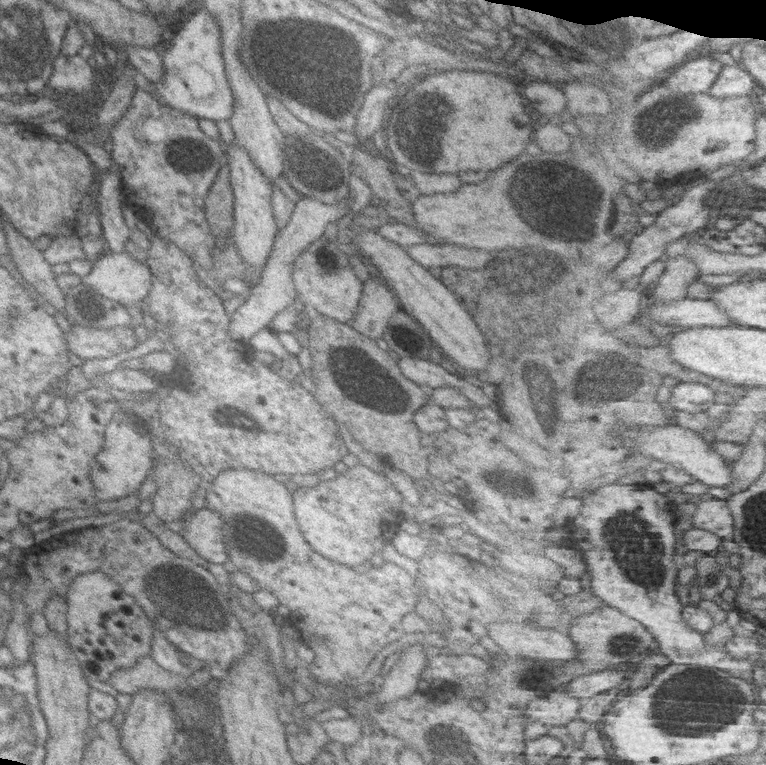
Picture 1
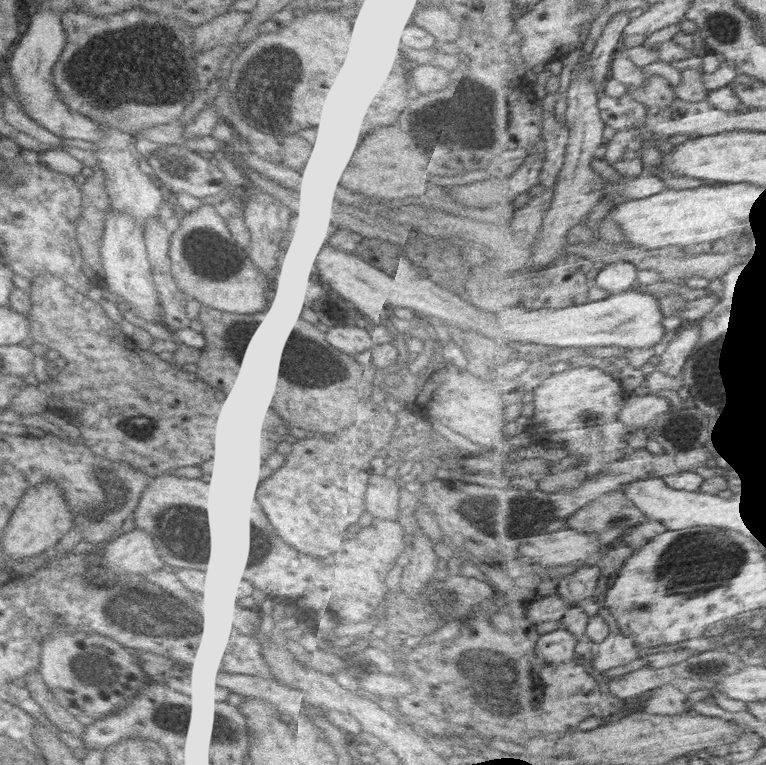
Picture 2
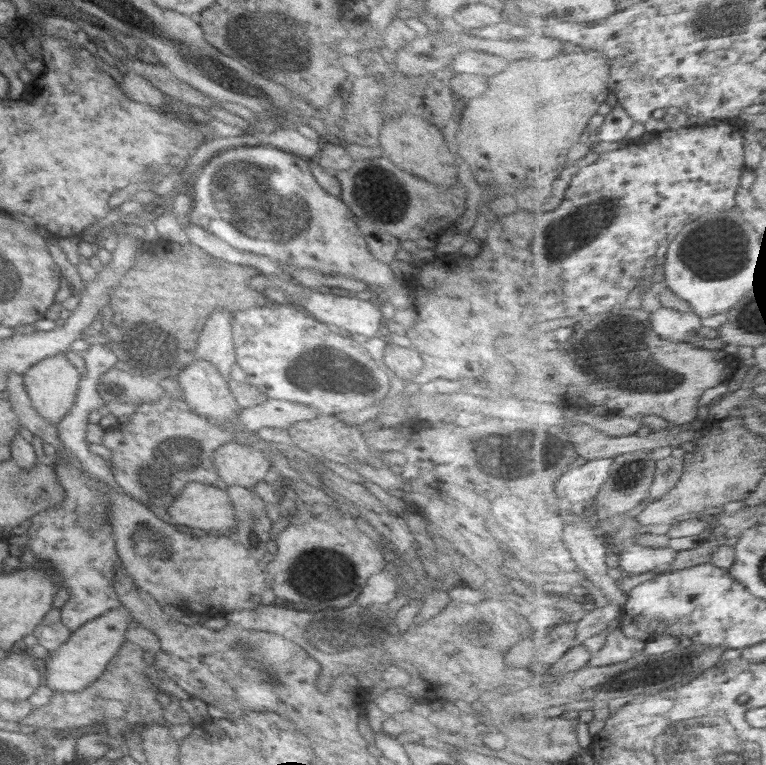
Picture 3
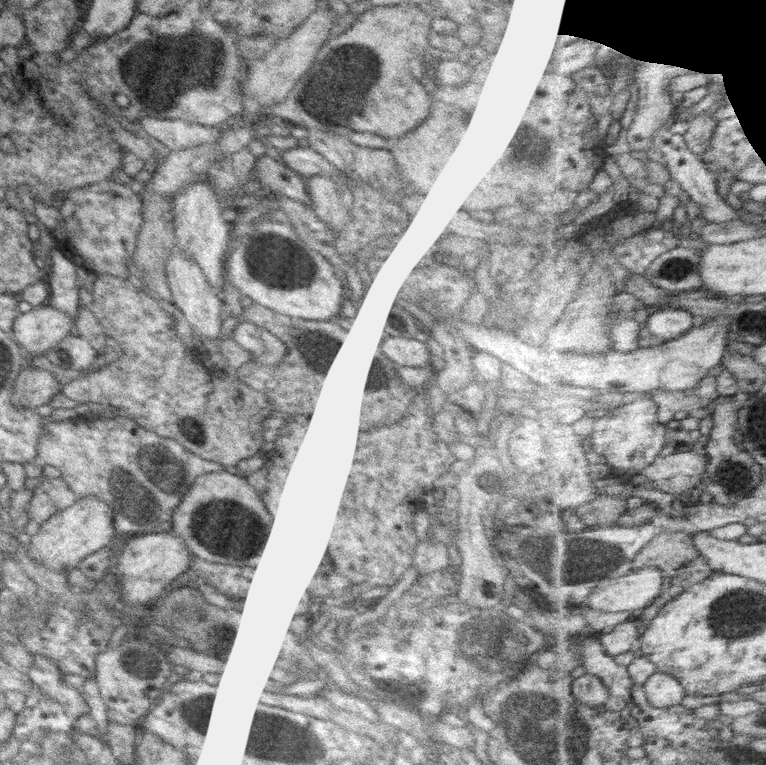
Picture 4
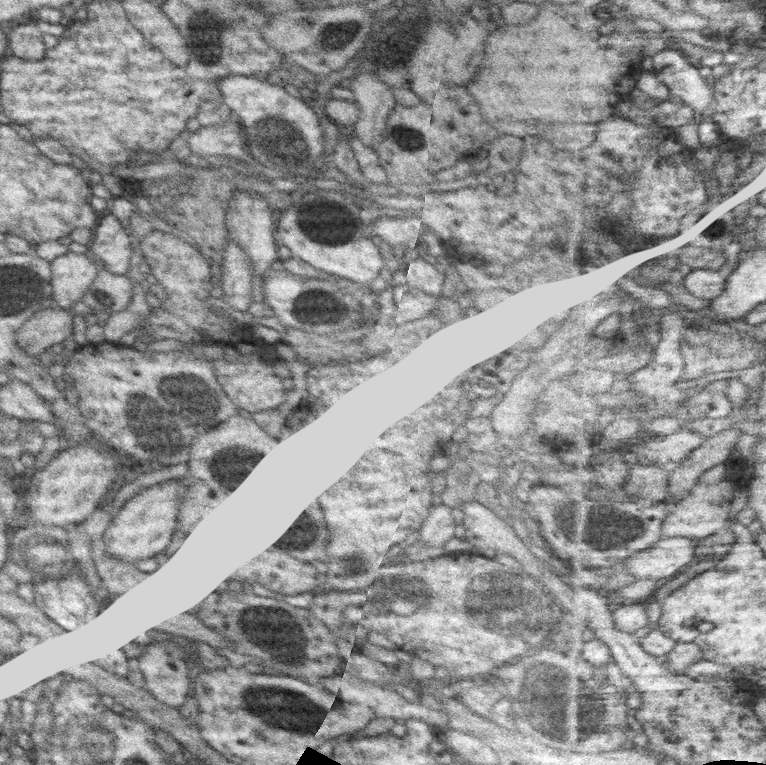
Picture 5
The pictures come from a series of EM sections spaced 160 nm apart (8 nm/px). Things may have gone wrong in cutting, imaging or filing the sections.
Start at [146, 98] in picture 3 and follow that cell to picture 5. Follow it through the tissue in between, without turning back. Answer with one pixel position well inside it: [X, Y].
[158, 31]

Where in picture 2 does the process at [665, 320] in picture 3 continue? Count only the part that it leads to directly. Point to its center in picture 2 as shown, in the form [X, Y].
[617, 278]

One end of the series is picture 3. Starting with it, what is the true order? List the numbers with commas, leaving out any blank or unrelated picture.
3, 5, 4, 2, 1

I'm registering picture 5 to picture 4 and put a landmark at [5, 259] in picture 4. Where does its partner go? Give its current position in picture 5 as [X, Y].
[53, 198]

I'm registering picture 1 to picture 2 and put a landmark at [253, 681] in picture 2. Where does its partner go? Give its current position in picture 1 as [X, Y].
[249, 682]

